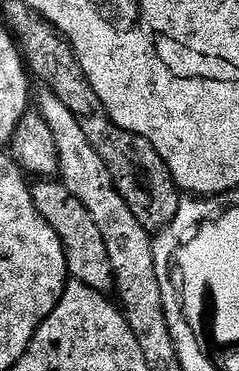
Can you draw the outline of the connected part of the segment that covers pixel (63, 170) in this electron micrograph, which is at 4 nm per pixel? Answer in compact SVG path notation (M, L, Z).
M82 131L75 133L76 142L60 140L58 156L60 158L59 179L90 210L91 217L102 232L106 242L107 253L110 254L110 264L113 267L117 293L120 292L122 310L128 319L128 324L140 341L169 341L168 319L165 316L164 303L161 296L161 284L154 266L153 233L142 226L139 211L126 202L125 198L114 186L114 179L106 162L99 156L98 150L91 145L90 139Z

